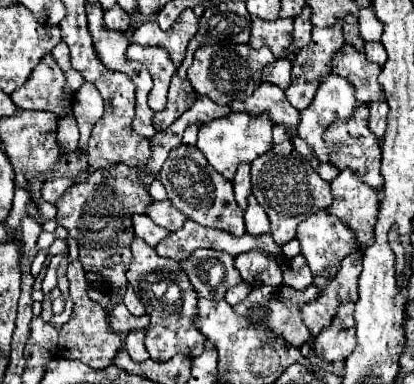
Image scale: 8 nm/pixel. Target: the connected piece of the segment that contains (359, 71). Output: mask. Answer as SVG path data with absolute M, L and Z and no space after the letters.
M345 44L333 56L333 74L347 78L357 90L357 100L363 104L385 100L383 90L377 82L379 72L381 72L381 66L377 66L375 62L369 62L365 54L353 50L353 46L349 44Z

